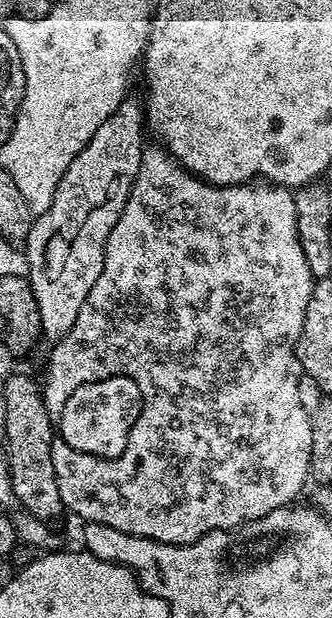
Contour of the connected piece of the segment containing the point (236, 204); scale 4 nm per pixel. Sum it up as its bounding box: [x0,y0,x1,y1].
[41,147,313,545]

